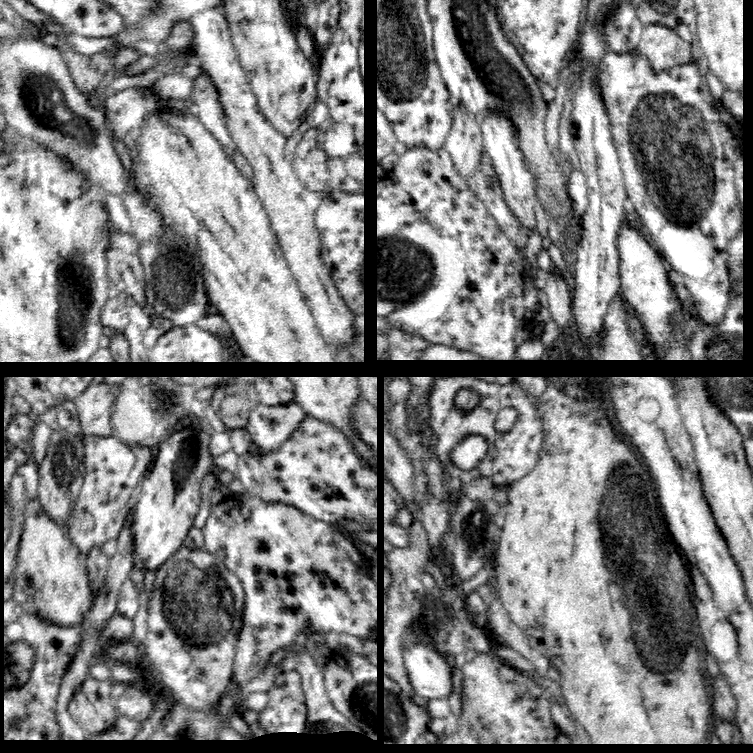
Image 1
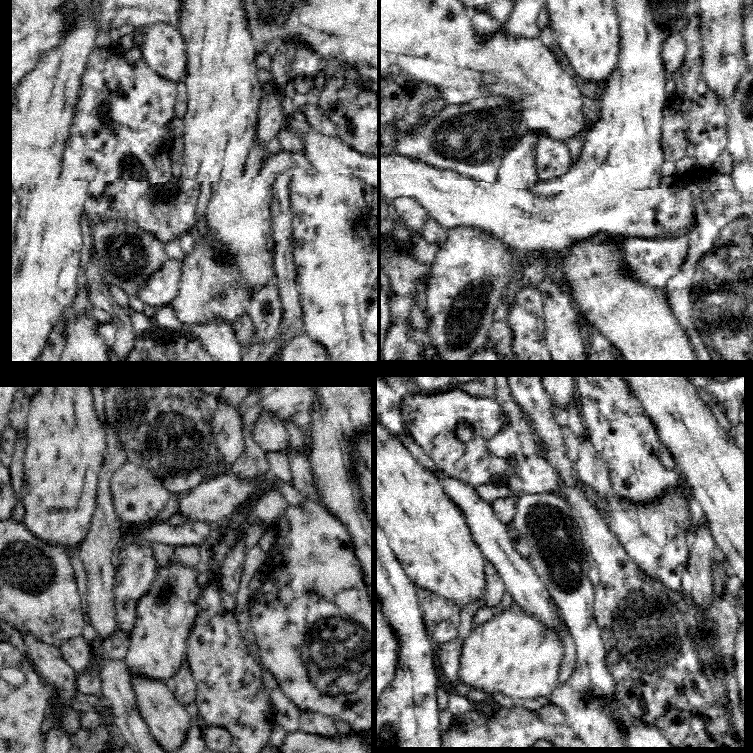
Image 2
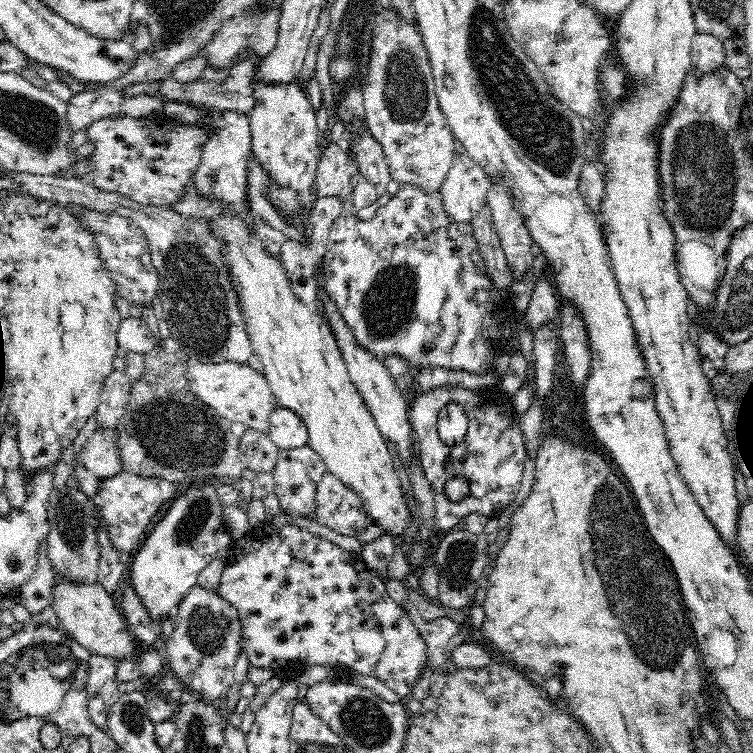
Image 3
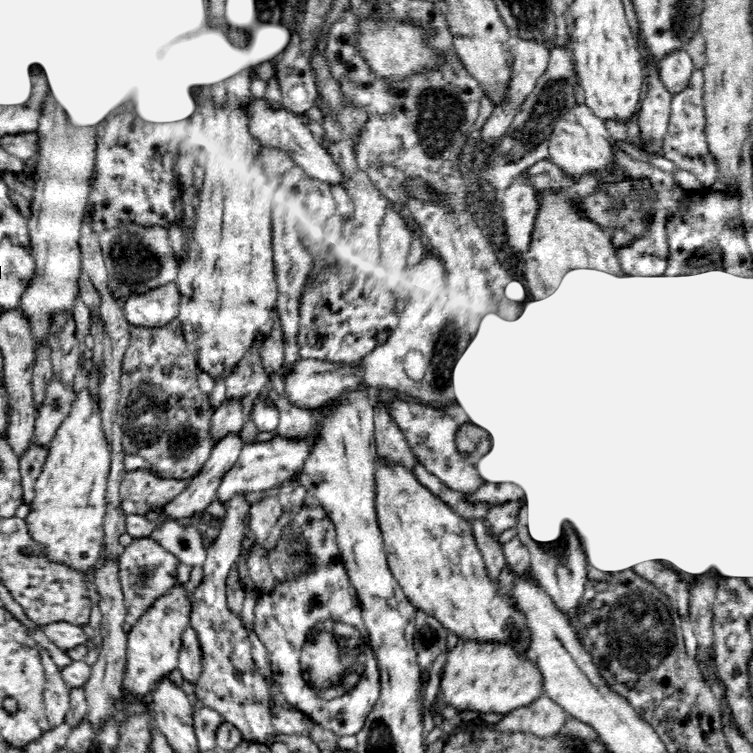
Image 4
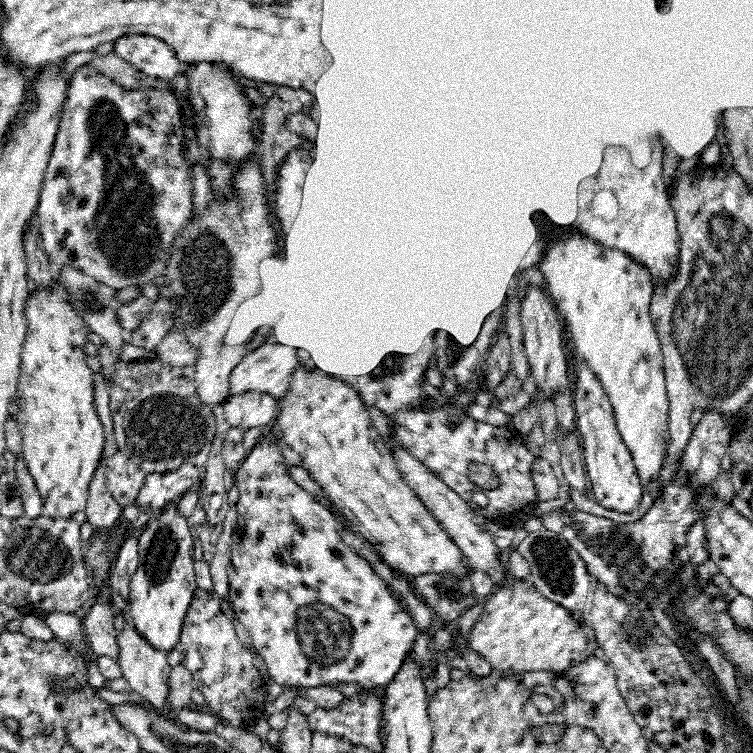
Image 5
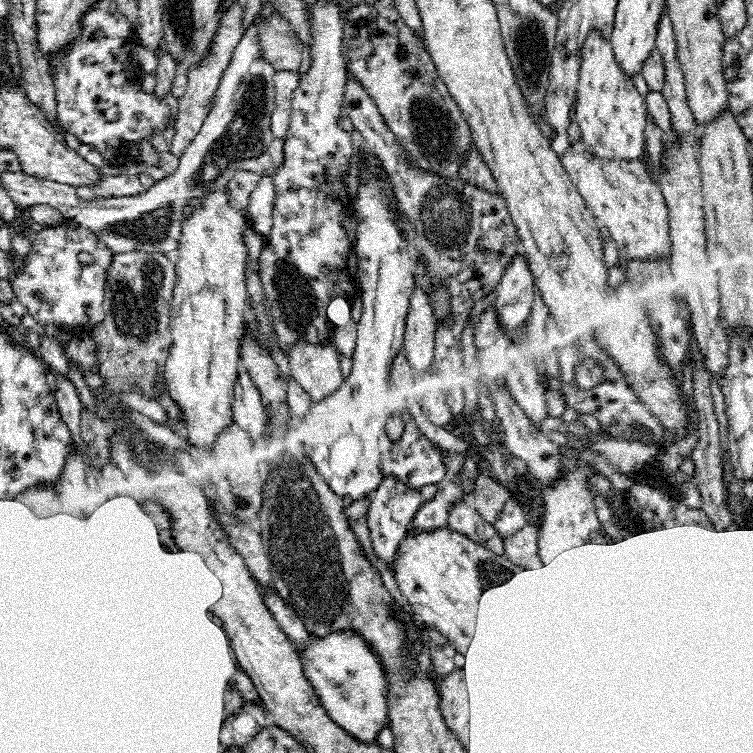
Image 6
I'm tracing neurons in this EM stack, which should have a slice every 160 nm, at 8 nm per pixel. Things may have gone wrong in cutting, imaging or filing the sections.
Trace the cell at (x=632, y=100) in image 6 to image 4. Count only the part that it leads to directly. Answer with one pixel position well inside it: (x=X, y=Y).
(x=607, y=62)

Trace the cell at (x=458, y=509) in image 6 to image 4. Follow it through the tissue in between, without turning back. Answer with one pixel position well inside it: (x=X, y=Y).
(x=492, y=552)

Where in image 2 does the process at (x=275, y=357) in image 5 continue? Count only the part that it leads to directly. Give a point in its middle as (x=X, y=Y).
(x=285, y=391)

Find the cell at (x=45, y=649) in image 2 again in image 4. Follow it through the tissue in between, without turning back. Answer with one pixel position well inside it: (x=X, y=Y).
(x=66, y=635)

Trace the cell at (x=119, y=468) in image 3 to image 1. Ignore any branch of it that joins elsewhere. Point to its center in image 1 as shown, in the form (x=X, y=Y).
(x=96, y=403)

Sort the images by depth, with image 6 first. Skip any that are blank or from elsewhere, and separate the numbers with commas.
6, 4, 2, 5, 3, 1

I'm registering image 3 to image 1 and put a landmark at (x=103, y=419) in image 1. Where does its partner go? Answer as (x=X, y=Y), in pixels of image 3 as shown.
(x=101, y=451)

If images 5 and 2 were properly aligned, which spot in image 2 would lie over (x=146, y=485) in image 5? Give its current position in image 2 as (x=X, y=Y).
(x=158, y=500)

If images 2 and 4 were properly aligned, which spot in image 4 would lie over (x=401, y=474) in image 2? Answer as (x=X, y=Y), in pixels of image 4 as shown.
(x=401, y=481)

